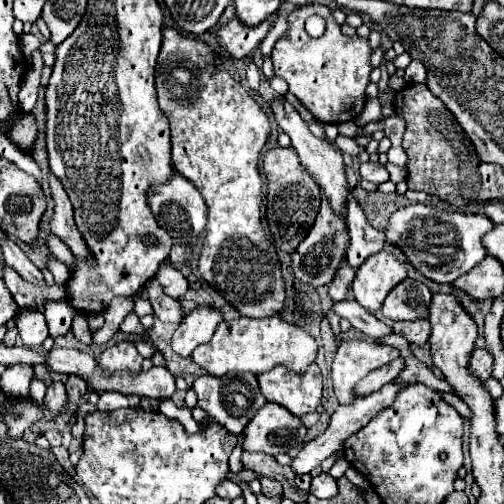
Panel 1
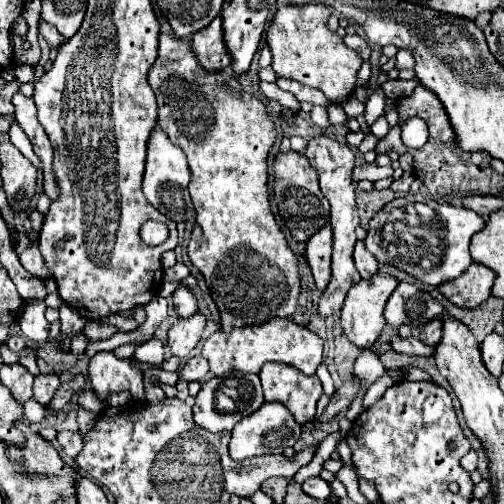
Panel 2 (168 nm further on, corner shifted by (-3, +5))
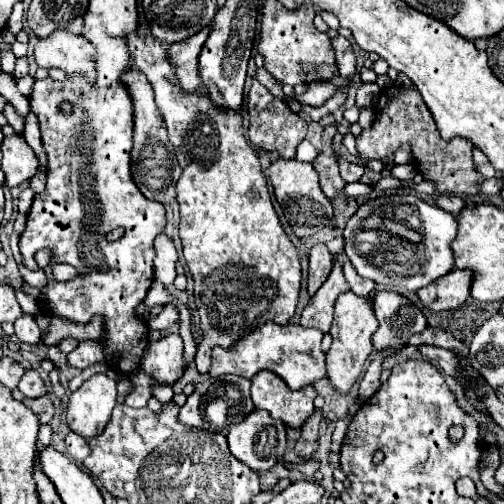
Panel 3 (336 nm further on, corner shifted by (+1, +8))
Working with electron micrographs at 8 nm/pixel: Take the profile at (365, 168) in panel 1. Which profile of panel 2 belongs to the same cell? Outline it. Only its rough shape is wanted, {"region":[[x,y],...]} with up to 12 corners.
{"region":[[376,163],[354,167],[352,179],[378,181],[392,177],[392,167]]}

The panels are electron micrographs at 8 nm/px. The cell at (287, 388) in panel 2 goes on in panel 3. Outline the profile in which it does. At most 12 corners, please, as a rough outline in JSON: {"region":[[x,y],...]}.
{"region":[[274,372],[252,378],[252,402],[286,428],[314,414],[314,386],[290,390]]}

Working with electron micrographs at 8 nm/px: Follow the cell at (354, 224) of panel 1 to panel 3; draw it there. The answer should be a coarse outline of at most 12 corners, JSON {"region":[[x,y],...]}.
{"region":[[348,260],[344,262],[346,282],[356,296],[370,298],[374,282],[358,276]]}

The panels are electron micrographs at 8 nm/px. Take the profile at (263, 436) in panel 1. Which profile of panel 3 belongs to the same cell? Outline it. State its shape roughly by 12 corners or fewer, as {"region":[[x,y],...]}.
{"region":[[254,410],[228,432],[234,458],[258,474],[284,454],[286,426]]}

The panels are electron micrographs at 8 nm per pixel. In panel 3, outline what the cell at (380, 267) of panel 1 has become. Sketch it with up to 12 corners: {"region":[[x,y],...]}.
{"region":[[338,296],[326,378],[340,394],[358,380],[378,322],[372,300]]}

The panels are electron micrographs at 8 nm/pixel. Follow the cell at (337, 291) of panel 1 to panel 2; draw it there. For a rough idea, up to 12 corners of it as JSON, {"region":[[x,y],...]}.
{"region":[[308,139],[304,155],[332,207],[332,281],[322,317],[360,281],[352,263],[358,211],[354,153],[338,139]]}

